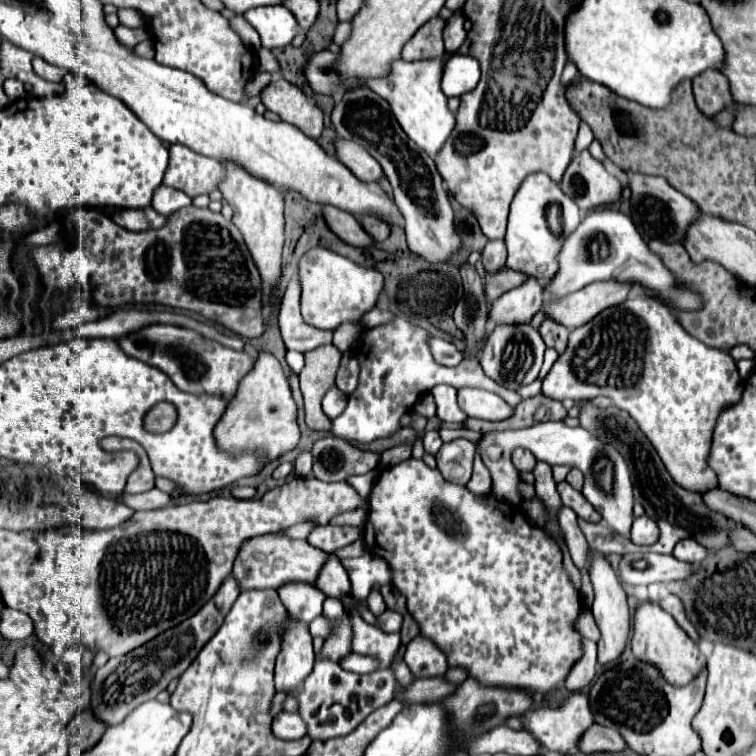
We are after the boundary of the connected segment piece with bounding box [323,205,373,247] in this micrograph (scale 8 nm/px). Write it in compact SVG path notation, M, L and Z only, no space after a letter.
M327 205L323 209L323 215L325 215L325 221L331 227L331 231L345 243L355 245L355 247L371 247L373 245L373 239L369 237L369 233L363 229L363 225L351 213Z

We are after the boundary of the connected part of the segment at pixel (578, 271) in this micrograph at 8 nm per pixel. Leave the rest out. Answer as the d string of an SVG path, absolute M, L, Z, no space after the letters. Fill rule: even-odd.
M597 207L593 211L589 211L585 215L585 219L579 223L579 227L565 239L559 255L557 255L557 263L559 263L559 271L547 281L545 291L549 293L551 299L559 299L565 297L573 291L579 291L581 287L589 285L591 281L607 281L607 279L617 279L617 281L633 281L635 285L643 285L649 289L655 289L663 295L663 299L671 301L675 307L685 309L685 311L693 311L701 305L699 295L693 291L685 291L683 287L679 287L679 283L675 281L675 275L663 265L659 263L661 259L657 255L651 255L647 243L643 241L643 237L639 235L639 231L635 229L633 221L629 215L621 213L619 209L613 207ZM591 241L605 241L607 243L607 257L597 257L593 259L589 253L589 243Z

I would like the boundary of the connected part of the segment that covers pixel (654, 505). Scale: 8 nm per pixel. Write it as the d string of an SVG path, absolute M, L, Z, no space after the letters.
M581 401L583 409L579 415L579 421L585 429L589 429L591 433L595 433L599 439L603 441L611 441L611 445L615 445L619 449L619 453L625 457L629 471L631 471L631 479L633 479L633 489L635 489L635 499L645 505L645 513L655 519L655 523L661 529L661 535L657 539L657 543L653 543L651 547L647 547L647 551L653 553L663 553L663 555L671 555L673 547L677 545L677 541L691 537L697 543L701 543L707 549L719 549L729 545L727 539L727 531L731 527L737 527L735 521L723 517L721 513L711 511L703 501L699 493L687 491L681 485L677 485L673 481L673 477L669 475L669 471L665 469L663 461L659 459L657 451L653 449L653 445L649 443L649 439L641 433L641 429L637 427L637 423L631 419L629 413L623 413L621 409L617 411L599 411L595 407L591 407L587 401Z

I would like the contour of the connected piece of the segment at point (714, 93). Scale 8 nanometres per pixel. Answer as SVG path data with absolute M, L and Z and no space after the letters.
M705 71L701 77L695 77L693 95L697 107L709 117L717 115L733 103L733 97L729 93L729 79L717 71Z

